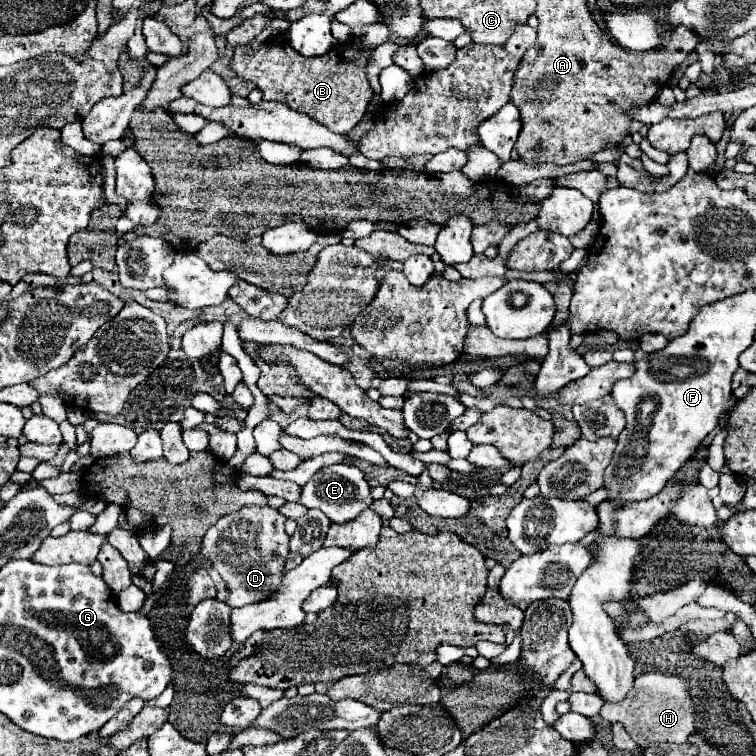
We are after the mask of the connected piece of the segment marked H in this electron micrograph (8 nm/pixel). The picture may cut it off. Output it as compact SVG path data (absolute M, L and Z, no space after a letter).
M660 672L640 674L634 678L634 686L626 696L630 700L624 700L624 704L604 700L600 718L610 724L620 722L638 746L650 746L658 742L682 744L694 732L694 704L690 698L690 688L684 680L680 680L680 676L668 676Z

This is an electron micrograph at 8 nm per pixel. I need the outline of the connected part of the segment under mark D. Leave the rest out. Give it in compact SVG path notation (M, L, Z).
M246 506L234 514L222 516L202 538L200 542L200 556L210 562L210 566L222 576L228 588L228 598L224 600L230 608L240 608L246 604L268 600L280 586L284 578L284 562L288 558L288 534L284 532L286 516L270 506Z

